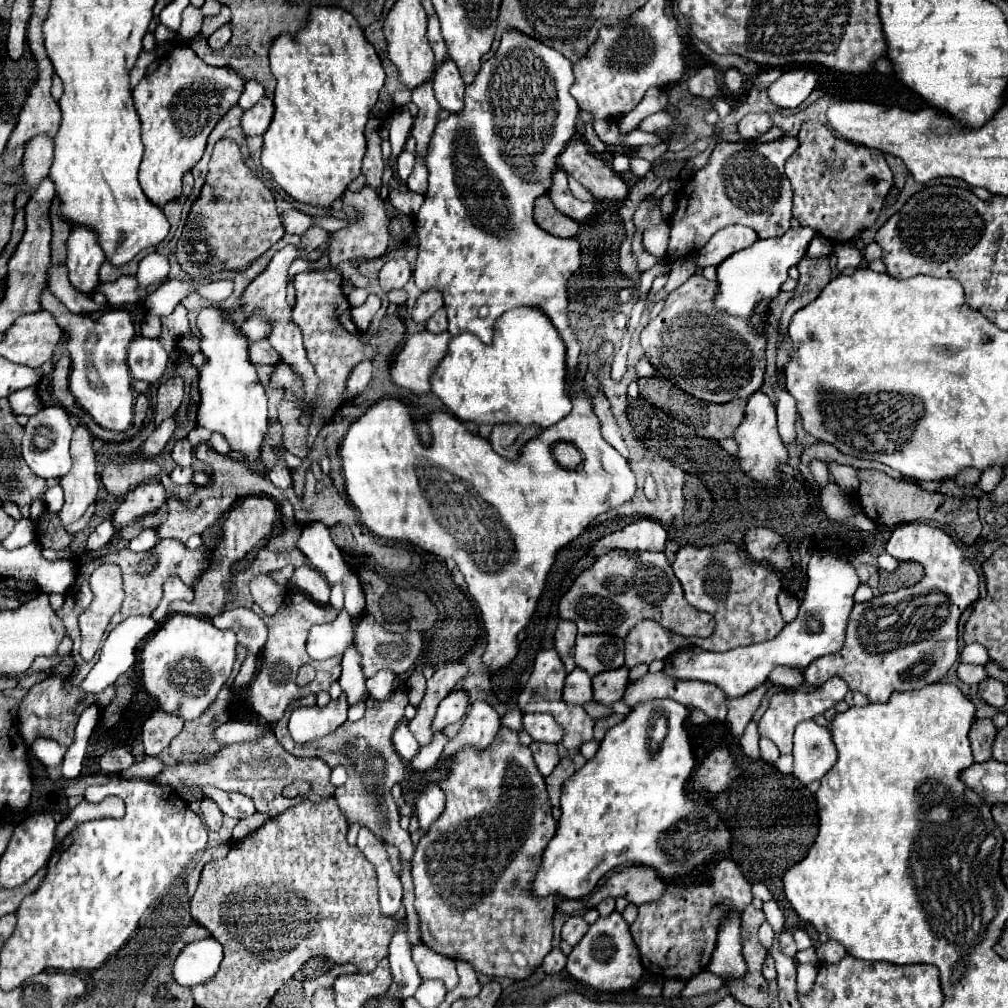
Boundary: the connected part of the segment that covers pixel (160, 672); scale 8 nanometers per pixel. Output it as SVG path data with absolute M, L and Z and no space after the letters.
M177 613L169 619L165 619L157 627L157 631L149 637L149 641L145 643L145 647L141 651L139 669L143 673L141 675L143 687L147 689L149 695L153 695L159 701L159 707L163 711L173 713L185 721L197 719L217 699L219 691L227 683L231 669L233 669L233 663L235 663L235 647L237 647L237 639L235 639L235 633L231 629L221 631L209 619Z

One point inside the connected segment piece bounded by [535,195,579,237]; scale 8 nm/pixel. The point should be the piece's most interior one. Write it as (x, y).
(547, 216)

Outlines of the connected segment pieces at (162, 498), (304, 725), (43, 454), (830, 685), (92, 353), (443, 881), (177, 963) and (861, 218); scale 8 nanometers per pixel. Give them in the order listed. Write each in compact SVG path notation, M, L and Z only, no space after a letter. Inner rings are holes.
M157 483L137 485L133 491L127 493L125 501L119 505L117 513L113 515L113 525L121 529L147 513L155 513L169 499L171 495L163 489L163 485Z
M341 695L325 707L297 707L289 719L289 731L295 743L307 743L325 737L347 721L347 699Z
M45 407L37 415L33 415L25 427L23 435L23 459L39 477L53 477L61 479L71 469L69 457L69 441L73 435L73 427L69 423L69 413L63 407Z
M839 677L829 679L825 685L813 689L813 691L785 691L779 695L773 695L769 701L769 707L765 711L765 715L759 721L759 735L771 739L781 753L791 753L793 747L793 731L797 727L797 723L807 721L807 719L815 719L817 715L823 715L827 709L835 707L839 701L845 699L845 693L849 691L847 683Z
M49 291L41 297L43 309L55 315L59 327L67 335L67 351L71 357L69 389L77 403L93 417L93 421L111 431L127 431L133 419L133 389L127 367L127 349L135 337L135 327L127 311L113 309L99 319L71 315L69 309L59 303Z
M501 727L487 751L479 753L473 747L455 751L447 761L447 777L439 781L439 787L447 795L445 811L421 837L411 859L421 941L449 959L471 963L485 977L527 979L551 951L553 937L555 899L537 899L529 893L541 853L557 827L551 817L545 779L533 761L531 749L519 745L517 731ZM517 955L523 955L525 967L517 963Z
M207 937L203 941L193 941L181 949L173 961L173 979L179 985L201 985L217 973L223 959L223 947L219 941Z
M819 121L803 123L797 139L801 145L785 165L795 193L793 217L833 243L855 239L877 221L885 195L893 187L893 173L883 153L843 141Z

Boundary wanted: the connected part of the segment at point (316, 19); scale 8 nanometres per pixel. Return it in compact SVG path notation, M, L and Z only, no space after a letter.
M315 7L305 29L295 35L281 35L275 39L269 57L271 71L277 77L277 89L275 115L263 135L265 143L261 165L295 201L329 209L361 173L361 159L365 155L365 123L385 81L381 59L365 39L353 15L339 7Z

